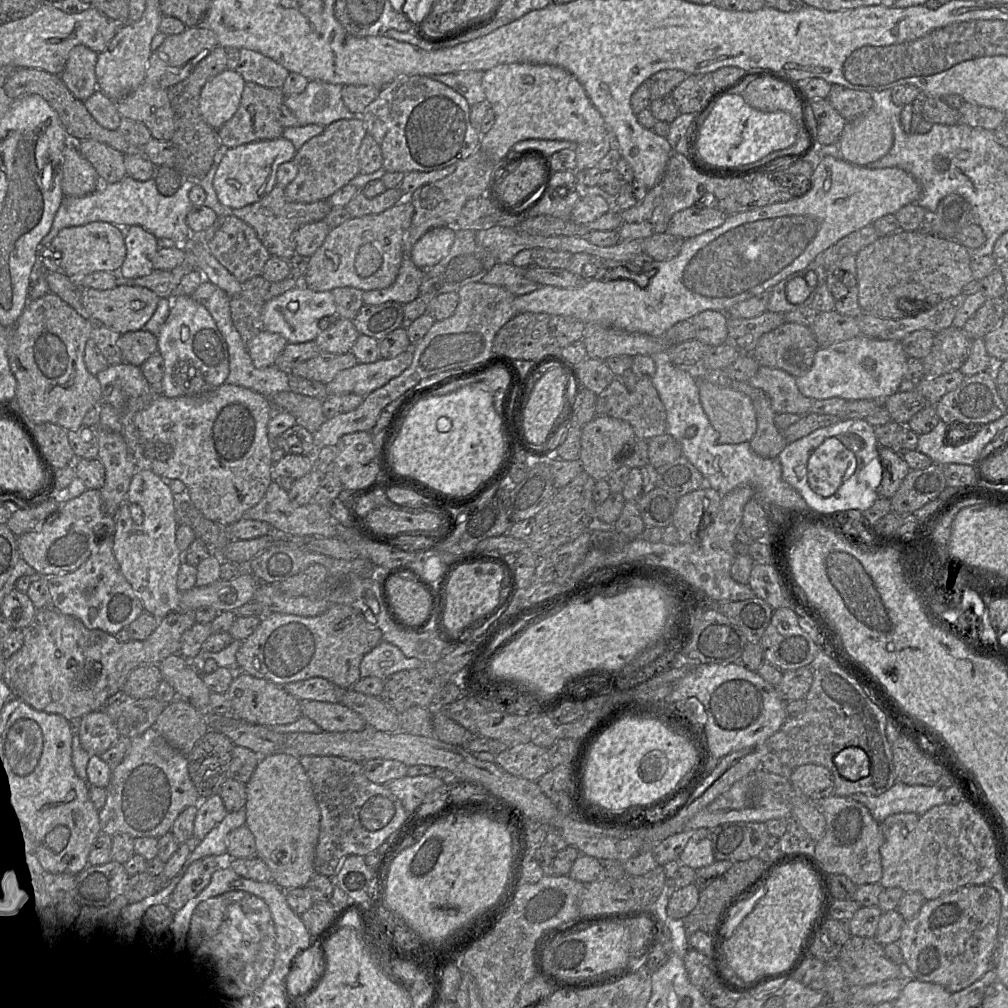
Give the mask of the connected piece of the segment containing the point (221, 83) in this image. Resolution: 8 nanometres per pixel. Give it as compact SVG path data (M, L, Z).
M225 69L203 86L199 111L203 120L219 130L239 108L246 81L237 71Z

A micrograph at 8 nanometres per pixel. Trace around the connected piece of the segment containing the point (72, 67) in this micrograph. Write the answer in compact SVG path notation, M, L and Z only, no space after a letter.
M84 45L75 46L69 53L63 72L60 74L62 82L79 101L87 100L97 89L95 66L98 53Z

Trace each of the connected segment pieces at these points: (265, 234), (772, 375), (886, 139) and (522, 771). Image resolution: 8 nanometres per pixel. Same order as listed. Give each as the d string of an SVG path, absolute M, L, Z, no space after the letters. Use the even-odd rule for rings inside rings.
M276 185L260 201L232 210L231 213L255 230L257 237L271 256L290 260L295 254L295 235L298 229L304 224L322 221L331 209L328 200L312 203L289 202L285 199L284 187Z
M760 365L749 382L768 394L776 413L802 416L810 412L813 399L804 396L797 386L796 377L782 369Z
M873 109L847 120L839 137L840 158L867 166L884 157L894 142L890 122Z
M520 743L497 753L494 762L508 773L537 781L551 770L547 749L534 743Z

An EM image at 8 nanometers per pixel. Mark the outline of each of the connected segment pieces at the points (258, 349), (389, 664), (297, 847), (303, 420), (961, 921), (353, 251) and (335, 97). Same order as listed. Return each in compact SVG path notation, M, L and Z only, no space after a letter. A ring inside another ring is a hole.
M264 329L246 344L246 348L253 365L264 368L275 364L287 344L287 340L281 335Z
M382 640L363 657L360 663L360 676L373 676L385 680L396 672L424 665L421 660L406 657L398 647Z
M286 753L260 757L246 783L245 825L255 838L256 856L266 863L272 874L272 881L281 889L304 887L315 874L314 857L320 828L320 809L311 781L299 759Z
M291 390L278 392L266 397L275 412L288 412L296 419L296 424L309 432L316 432L327 420L323 414L323 399L317 399Z
M990 884L968 885L936 899L925 900L913 919L904 920L898 940L904 962L918 980L940 984L950 993L965 989L993 968L1000 914L1000 895Z
M408 198L380 214L351 217L330 229L323 244L310 257L307 271L300 281L316 291L352 287L361 291L391 286L403 260L403 241L411 225L414 206Z
M320 80L309 81L303 92L286 95L283 104L295 115L299 126L327 126L337 120L350 120L360 115L350 112L343 103L343 85Z

